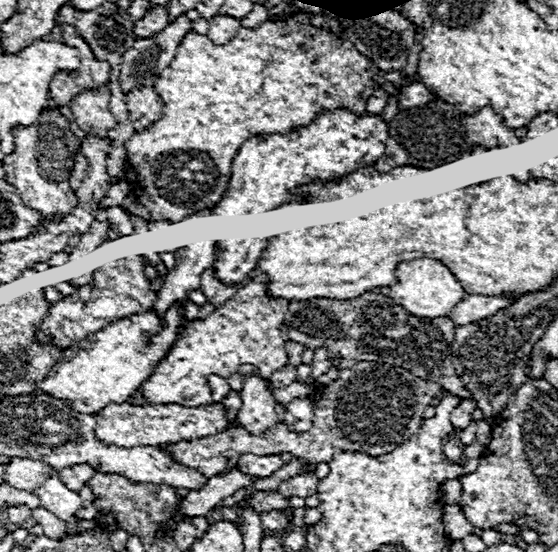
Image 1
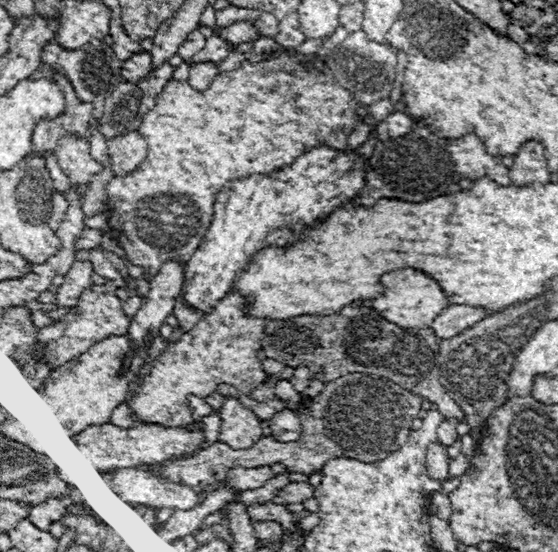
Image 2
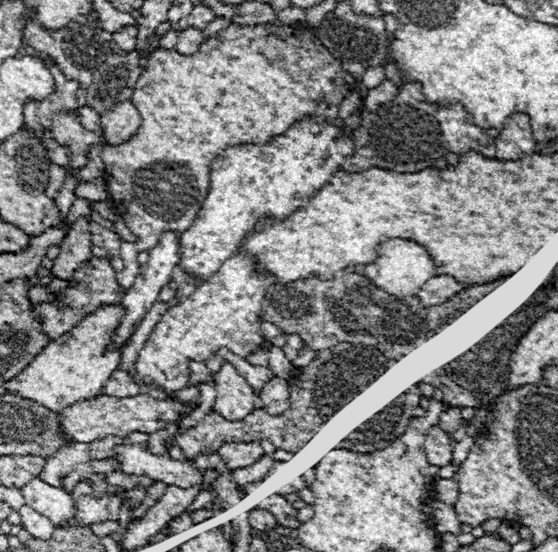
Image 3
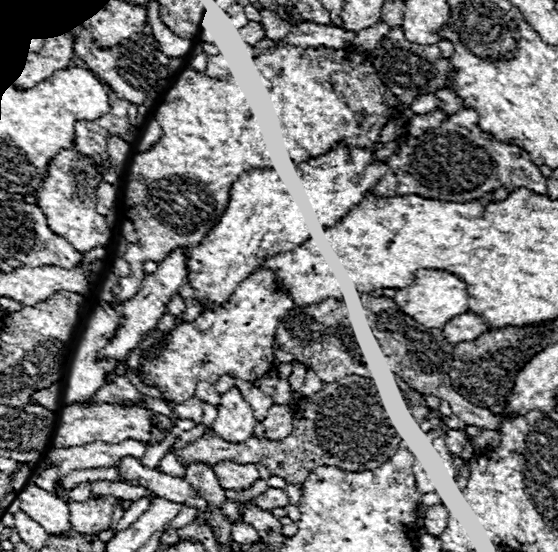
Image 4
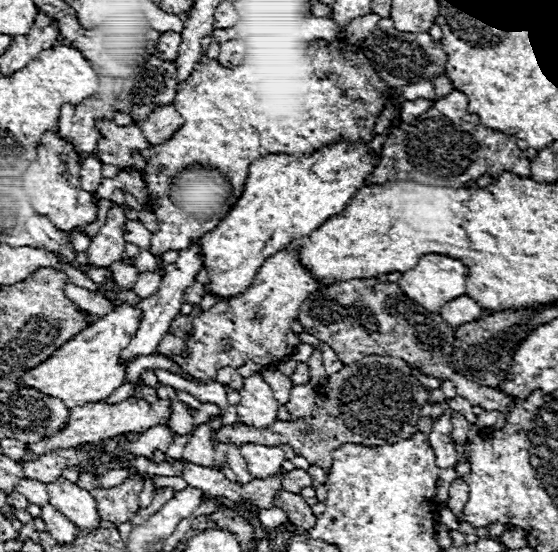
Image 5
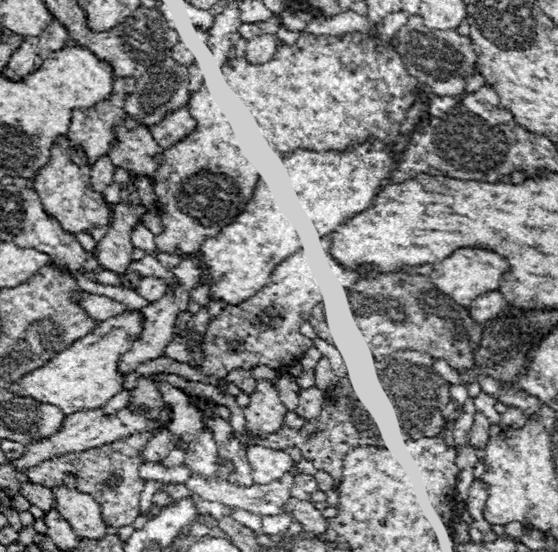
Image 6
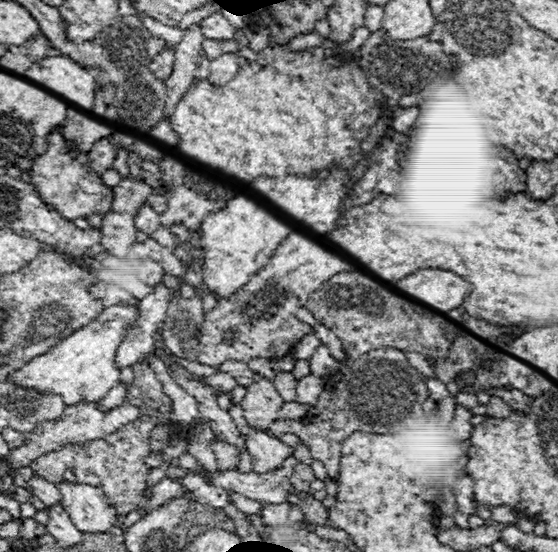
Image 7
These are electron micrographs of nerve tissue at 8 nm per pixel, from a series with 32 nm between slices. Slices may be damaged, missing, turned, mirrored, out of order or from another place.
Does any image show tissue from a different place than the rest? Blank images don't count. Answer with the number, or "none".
none

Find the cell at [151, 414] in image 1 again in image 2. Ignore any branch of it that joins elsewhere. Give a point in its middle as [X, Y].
[99, 448]

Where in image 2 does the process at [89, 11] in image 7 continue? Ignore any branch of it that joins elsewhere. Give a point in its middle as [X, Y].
[80, 21]

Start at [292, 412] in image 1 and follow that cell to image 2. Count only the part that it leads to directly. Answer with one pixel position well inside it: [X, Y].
[285, 425]

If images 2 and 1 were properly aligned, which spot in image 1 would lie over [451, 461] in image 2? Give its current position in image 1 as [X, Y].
[465, 447]

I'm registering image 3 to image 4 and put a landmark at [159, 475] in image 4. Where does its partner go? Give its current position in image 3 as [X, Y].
[167, 464]

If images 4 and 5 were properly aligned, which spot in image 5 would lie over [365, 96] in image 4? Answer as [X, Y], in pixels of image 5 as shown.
[360, 84]

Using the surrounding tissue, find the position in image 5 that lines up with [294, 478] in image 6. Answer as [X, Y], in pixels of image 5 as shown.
[288, 474]

